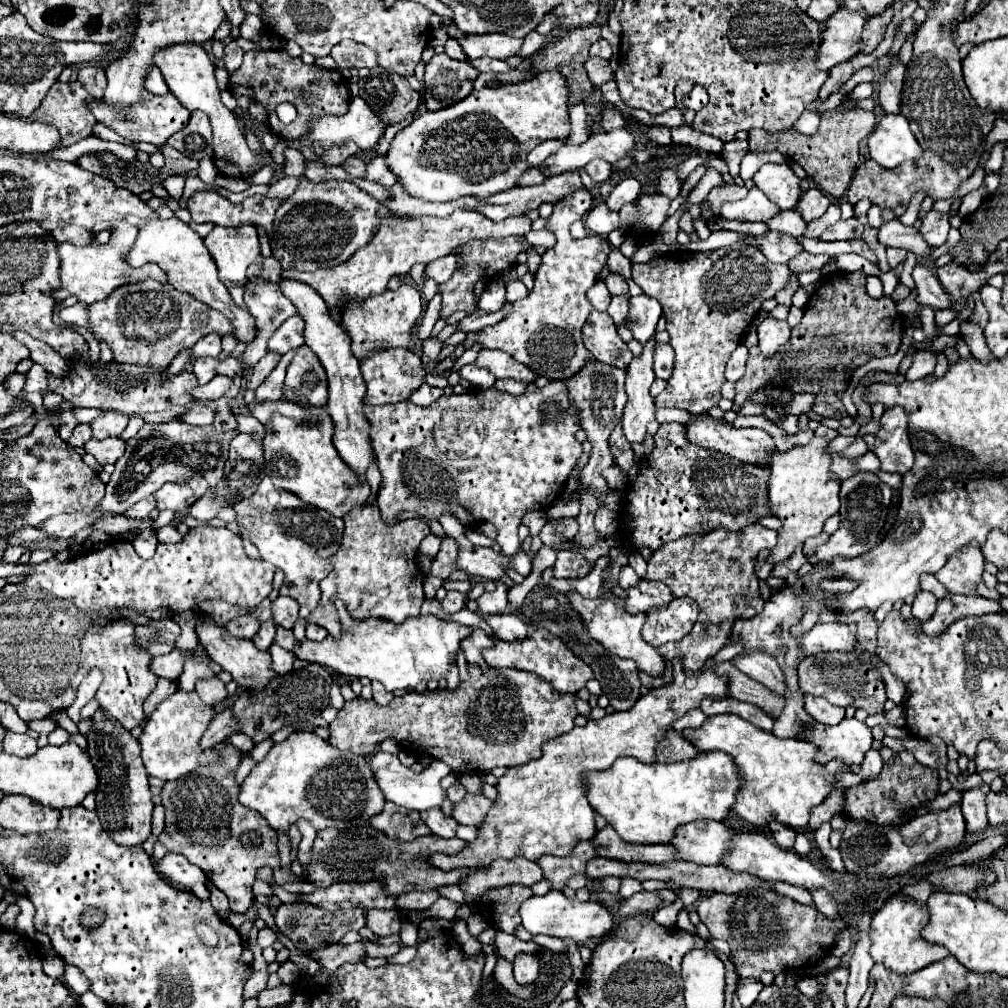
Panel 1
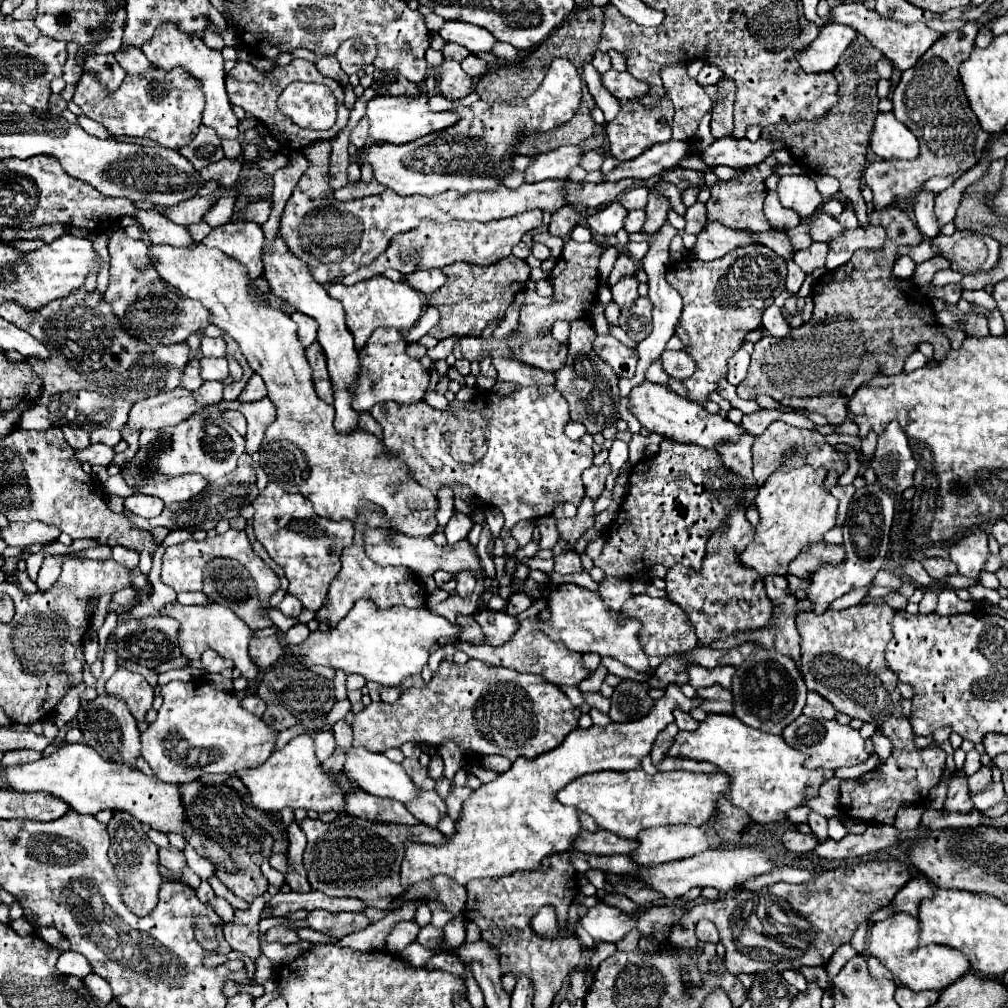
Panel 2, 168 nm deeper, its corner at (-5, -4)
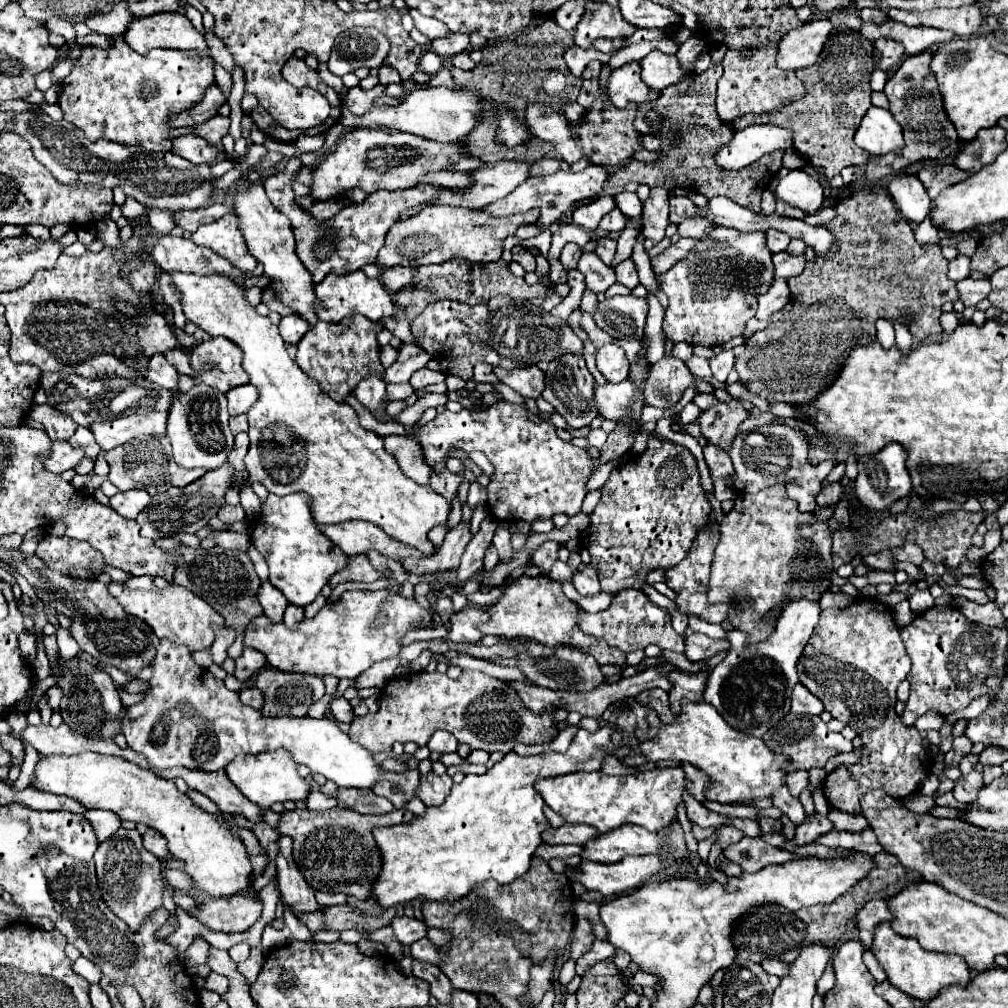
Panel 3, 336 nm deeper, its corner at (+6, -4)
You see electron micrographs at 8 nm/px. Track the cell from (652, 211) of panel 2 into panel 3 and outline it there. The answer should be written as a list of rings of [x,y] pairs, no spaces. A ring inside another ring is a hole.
[[[631,218],[631,220],[627,222],[625,230],[621,232],[619,240],[617,240],[617,254],[615,254],[615,260],[613,260],[613,264],[611,264],[613,268],[615,268],[619,262],[623,262],[623,260],[627,260],[627,258],[631,256],[633,246],[637,244],[639,230],[641,230],[641,218]]]

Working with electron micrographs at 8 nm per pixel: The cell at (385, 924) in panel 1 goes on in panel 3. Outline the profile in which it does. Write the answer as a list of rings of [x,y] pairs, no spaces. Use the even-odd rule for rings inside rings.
[[[407,916],[393,918],[391,928],[393,928],[393,934],[395,934],[397,942],[401,942],[405,946],[413,944],[415,940],[419,940],[419,938],[423,938],[427,934],[427,926],[421,920],[407,918]]]

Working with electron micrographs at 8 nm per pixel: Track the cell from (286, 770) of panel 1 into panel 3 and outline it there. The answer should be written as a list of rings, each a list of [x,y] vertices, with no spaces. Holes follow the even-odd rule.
[[[275,750],[275,752],[267,752],[267,754],[257,754],[255,758],[237,758],[235,762],[231,762],[231,766],[225,768],[229,780],[241,790],[241,794],[245,794],[253,804],[269,808],[275,802],[303,802],[309,796],[309,784],[305,782],[305,778],[301,778],[297,774],[297,766],[295,760],[291,758],[289,750]]]

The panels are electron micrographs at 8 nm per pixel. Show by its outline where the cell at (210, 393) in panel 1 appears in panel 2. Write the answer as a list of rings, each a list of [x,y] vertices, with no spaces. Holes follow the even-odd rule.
[[[204,382],[204,386],[200,386],[198,390],[186,390],[186,388],[178,388],[178,390],[168,390],[150,398],[144,398],[142,402],[136,402],[130,410],[130,418],[128,418],[128,428],[142,432],[142,430],[158,430],[164,426],[174,426],[184,422],[190,414],[194,414],[196,410],[220,402],[222,400],[222,390],[224,386],[220,382]]]

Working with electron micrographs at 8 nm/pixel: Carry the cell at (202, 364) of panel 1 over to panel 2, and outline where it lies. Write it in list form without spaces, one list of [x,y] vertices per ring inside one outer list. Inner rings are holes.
[[[198,358],[188,360],[186,370],[182,374],[182,388],[186,390],[196,390],[202,386],[202,378],[200,378],[200,366],[198,366]]]

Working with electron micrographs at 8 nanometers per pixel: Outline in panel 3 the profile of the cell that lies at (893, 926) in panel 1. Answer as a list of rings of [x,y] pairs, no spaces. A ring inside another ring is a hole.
[[[881,922],[875,926],[873,944],[869,950],[875,954],[875,958],[879,960],[881,968],[887,974],[887,980],[895,988],[903,990],[905,994],[911,994],[913,998],[925,1000],[925,1002],[935,998],[939,990],[949,984],[967,984],[971,980],[971,972],[967,964],[963,962],[963,958],[959,958],[957,954],[941,954],[941,952],[923,950],[919,942],[915,942],[915,938],[903,938],[895,934],[889,922]]]

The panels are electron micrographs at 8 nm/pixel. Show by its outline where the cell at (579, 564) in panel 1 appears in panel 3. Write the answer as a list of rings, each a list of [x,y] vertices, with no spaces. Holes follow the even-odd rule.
[[[545,542],[541,548],[533,550],[533,564],[539,566],[543,572],[549,572],[551,566],[559,560],[557,550],[559,550],[557,542]]]

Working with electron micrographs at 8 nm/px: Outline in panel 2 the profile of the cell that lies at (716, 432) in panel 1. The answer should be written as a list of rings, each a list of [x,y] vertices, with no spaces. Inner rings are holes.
[[[648,380],[638,384],[628,394],[628,400],[630,400],[630,404],[628,404],[630,412],[638,418],[638,422],[648,432],[656,432],[660,436],[668,436],[668,438],[672,438],[676,442],[682,442],[682,444],[698,444],[698,446],[714,450],[718,442],[738,440],[740,434],[744,432],[742,426],[732,424],[728,418],[722,418],[720,414],[710,414],[702,406],[698,406],[696,402],[690,402],[690,400],[678,396],[676,392],[668,390],[666,386],[652,384]]]

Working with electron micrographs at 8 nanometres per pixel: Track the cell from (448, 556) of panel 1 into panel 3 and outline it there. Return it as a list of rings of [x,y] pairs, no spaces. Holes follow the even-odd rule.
[[[445,470],[443,474],[433,474],[431,476],[431,488],[441,494],[447,502],[453,502],[453,498],[457,496],[457,488],[461,484],[461,476],[451,474],[449,470]]]

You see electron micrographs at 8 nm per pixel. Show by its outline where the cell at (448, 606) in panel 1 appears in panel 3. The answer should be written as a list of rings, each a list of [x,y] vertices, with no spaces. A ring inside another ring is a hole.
[[[487,516],[481,522],[481,530],[467,544],[465,554],[461,558],[461,566],[457,568],[457,580],[459,582],[467,582],[483,566],[483,554],[489,548],[491,538],[493,538],[497,526],[499,526],[499,520],[497,518],[491,518],[491,516]]]

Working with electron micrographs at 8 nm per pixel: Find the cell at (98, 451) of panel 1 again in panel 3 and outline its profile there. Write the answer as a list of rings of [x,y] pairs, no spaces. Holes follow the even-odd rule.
[[[53,442],[51,456],[43,464],[51,472],[65,472],[69,468],[75,468],[83,456],[85,456],[83,450],[71,446],[69,442]]]

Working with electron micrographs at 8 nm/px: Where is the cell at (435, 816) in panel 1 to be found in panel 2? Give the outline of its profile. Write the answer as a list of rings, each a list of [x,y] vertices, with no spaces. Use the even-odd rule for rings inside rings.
[[[424,790],[422,798],[416,798],[414,802],[404,804],[408,812],[412,812],[420,822],[428,826],[436,826],[438,820],[446,814],[444,800],[434,792],[434,790]]]

